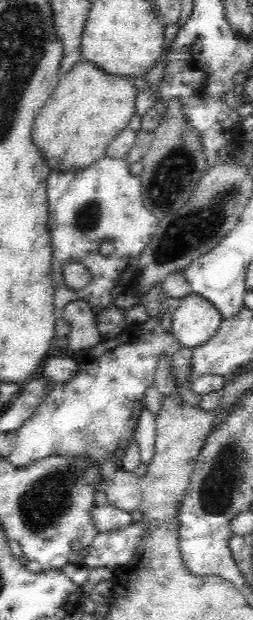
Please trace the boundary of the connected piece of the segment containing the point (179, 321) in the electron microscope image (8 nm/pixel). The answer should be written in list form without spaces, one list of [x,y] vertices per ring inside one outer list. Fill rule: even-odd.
[[[190,294],[174,312],[170,332],[184,348],[198,348],[218,334],[222,322],[224,318],[214,304]]]

